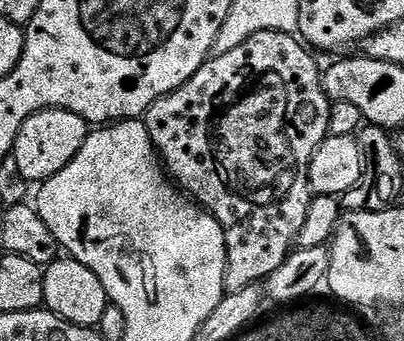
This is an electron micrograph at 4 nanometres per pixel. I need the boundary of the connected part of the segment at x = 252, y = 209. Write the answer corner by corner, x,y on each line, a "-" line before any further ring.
262,31
246,39
242,47
234,47
234,51
226,51
226,55
215,55
205,61
204,66
185,85
158,99
148,108
146,124
150,131
152,146
155,147
171,180
197,205
207,209
212,218
224,229
228,256
228,266
224,272
224,288
227,292
237,293
251,285
267,282
268,276
278,271
278,267
282,267
282,263
292,252
302,231
302,223
306,223
306,211
310,211
310,203
314,196
308,182
308,168
314,151
318,151
318,147
330,135
328,120
332,110
332,102
329,101
320,82
322,65
319,65
312,56
313,50
299,36
278,31

